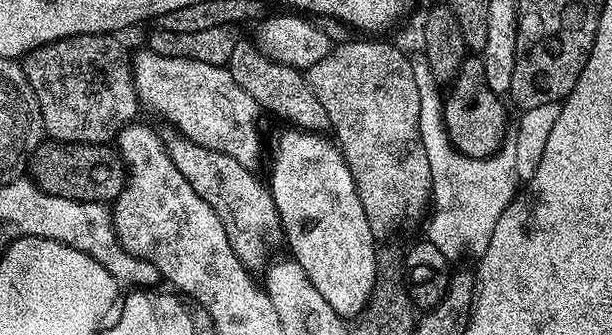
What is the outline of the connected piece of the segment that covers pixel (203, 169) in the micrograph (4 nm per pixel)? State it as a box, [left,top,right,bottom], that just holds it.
[166,131,279,265]

